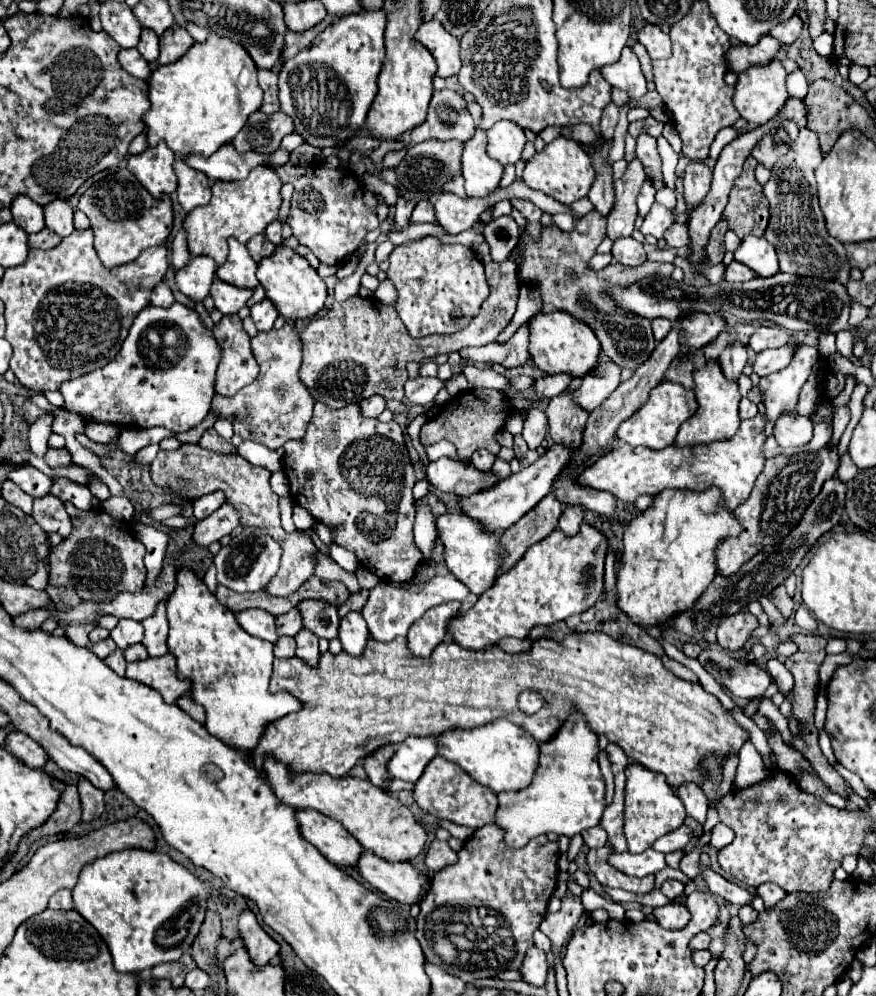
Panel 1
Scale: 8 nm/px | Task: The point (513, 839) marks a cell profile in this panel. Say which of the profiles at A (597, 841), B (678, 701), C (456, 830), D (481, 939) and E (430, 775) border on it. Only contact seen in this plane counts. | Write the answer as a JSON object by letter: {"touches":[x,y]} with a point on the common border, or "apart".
{"A":{"touches":[589,828]},"B":{"touches":[566,719]},"C":"apart","D":{"touches":[511,846]},"E":{"touches":[497,808]}}

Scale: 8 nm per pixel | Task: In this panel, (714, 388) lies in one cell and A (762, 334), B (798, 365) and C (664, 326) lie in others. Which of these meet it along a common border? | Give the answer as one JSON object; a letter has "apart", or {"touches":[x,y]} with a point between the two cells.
{"A":"apart","B":"apart","C":"apart"}

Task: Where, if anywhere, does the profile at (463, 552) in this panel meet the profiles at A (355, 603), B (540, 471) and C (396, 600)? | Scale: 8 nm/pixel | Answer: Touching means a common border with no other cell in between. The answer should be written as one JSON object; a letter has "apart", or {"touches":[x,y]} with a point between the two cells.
{"A":"apart","B":{"touches":[481,525]},"C":{"touches":[459,579]}}

